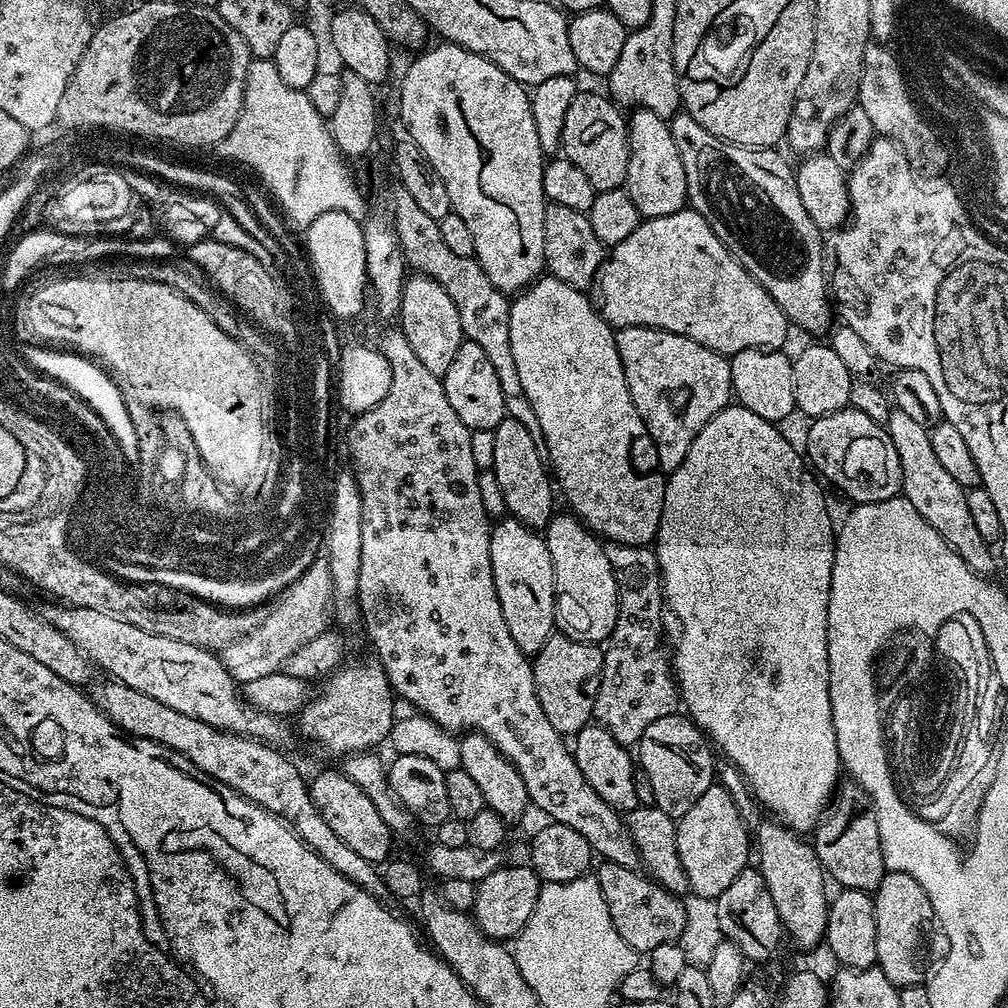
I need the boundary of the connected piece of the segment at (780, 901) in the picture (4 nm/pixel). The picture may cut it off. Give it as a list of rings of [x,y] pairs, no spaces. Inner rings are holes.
[[[771,822],[764,824],[754,832],[754,852],[760,855],[758,867],[766,886],[770,890],[770,898],[774,898],[774,906],[778,910],[778,918],[783,931],[800,948],[812,948],[816,943],[824,940],[824,931],[828,925],[828,905],[830,903],[829,893],[824,893],[824,880],[826,873],[824,867],[818,862],[816,849],[801,833],[793,832],[785,824]]]

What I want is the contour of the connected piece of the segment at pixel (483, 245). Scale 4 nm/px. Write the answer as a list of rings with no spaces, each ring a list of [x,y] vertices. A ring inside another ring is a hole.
[[[449,42],[437,43],[433,48],[425,47],[419,53],[421,56],[404,72],[404,81],[400,84],[400,116],[404,119],[405,130],[408,131],[405,133],[407,139],[413,140],[422,150],[422,154],[426,154],[430,166],[438,174],[438,178],[442,178],[442,182],[446,186],[446,194],[452,203],[452,211],[458,214],[458,218],[462,218],[462,222],[466,222],[466,227],[470,230],[471,237],[474,238],[472,256],[480,264],[486,278],[490,278],[490,282],[494,282],[498,291],[505,294],[516,294],[533,283],[541,275],[544,268],[542,214],[546,201],[544,199],[544,187],[542,186],[542,174],[546,163],[546,153],[540,149],[538,132],[534,130],[532,102],[525,85],[520,84],[510,74],[504,73],[494,61],[464,49],[460,45]]]

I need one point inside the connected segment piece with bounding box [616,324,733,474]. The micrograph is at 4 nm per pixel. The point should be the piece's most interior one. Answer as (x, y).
(698, 379)

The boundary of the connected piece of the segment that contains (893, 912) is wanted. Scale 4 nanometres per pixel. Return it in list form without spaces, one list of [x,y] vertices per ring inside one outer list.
[[[885,871],[882,882],[875,890],[874,899],[876,901],[876,964],[882,970],[882,974],[886,974],[886,978],[890,978],[890,982],[899,989],[924,984],[926,980],[924,967],[928,964],[928,935],[931,934],[932,928],[934,929],[932,903],[926,890],[922,890],[922,886],[918,886],[918,882],[910,878],[910,874]]]

